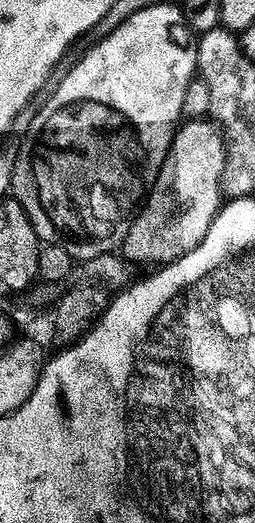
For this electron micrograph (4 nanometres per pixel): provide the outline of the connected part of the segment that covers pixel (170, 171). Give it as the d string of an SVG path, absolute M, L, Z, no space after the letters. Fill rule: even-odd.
M185 119L177 127L168 147L166 158L152 181L138 211L133 215L128 233L124 235L122 256L125 261L136 264L163 266L176 259L180 248L180 236L199 238L210 230L210 222L220 211L222 203L222 170L224 169L224 134L211 119Z

